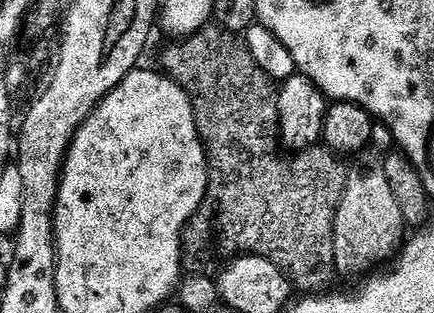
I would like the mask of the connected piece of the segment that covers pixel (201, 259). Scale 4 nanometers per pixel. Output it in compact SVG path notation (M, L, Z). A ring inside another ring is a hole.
M209 23L204 26L204 28L199 29L198 32L192 34L191 37L186 37L183 39L176 39L171 42L173 45L168 45L164 49L164 54L160 57L160 65L159 68L163 70L167 76L171 77L172 80L177 81L179 85L188 93L188 98L192 100L192 106L194 107L194 111L196 112L196 129L200 132L200 142L204 145L204 154L208 156L208 186L206 187L206 195L202 199L202 203L198 207L198 211L194 214L191 219L188 220L188 225L184 229L184 235L182 238L182 265L185 270L189 274L211 274L213 271L211 269L219 270L221 266L225 263L241 256L241 255L251 255L254 257L268 257L270 259L270 263L274 263L274 267L278 267L282 270L286 276L288 276L288 280L292 282L293 286L297 290L305 289L303 292L308 295L316 294L320 295L325 292L324 289L328 284L331 283L332 279L337 276L336 267L335 267L335 253L334 253L334 221L335 221L335 212L338 211L339 201L342 199L342 195L344 194L344 175L346 172L346 165L337 154L333 153L331 149L325 147L323 144L317 143L312 146L311 149L302 149L296 152L293 152L291 155L285 155L282 152L282 142L280 140L280 112L278 111L278 85L275 80L272 80L268 77L266 71L262 69L254 61L254 55L251 54L250 47L247 46L245 38L238 33L232 33L228 29L224 29L223 26L217 23Z

